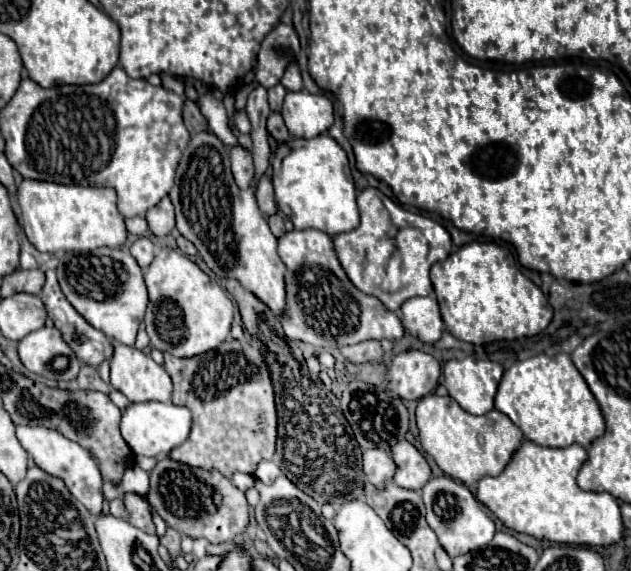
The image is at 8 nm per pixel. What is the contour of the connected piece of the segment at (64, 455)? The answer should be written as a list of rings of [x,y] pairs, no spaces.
[[[18,425],[16,427],[16,437],[22,443],[22,447],[30,453],[30,457],[36,461],[36,465],[46,471],[52,477],[58,477],[64,481],[66,489],[94,515],[98,517],[102,513],[102,477],[96,467],[94,457],[80,447],[78,443],[62,437],[62,433],[46,427],[28,427],[28,425]]]

